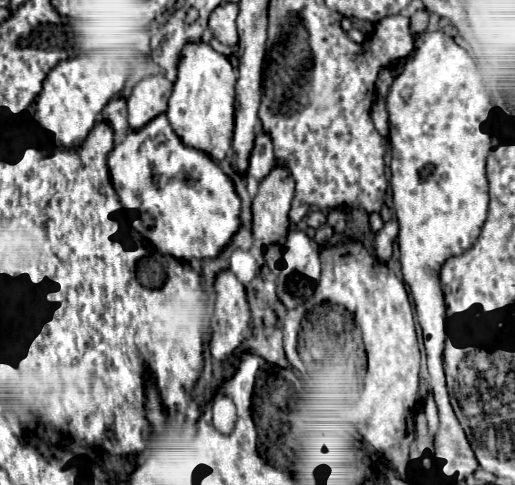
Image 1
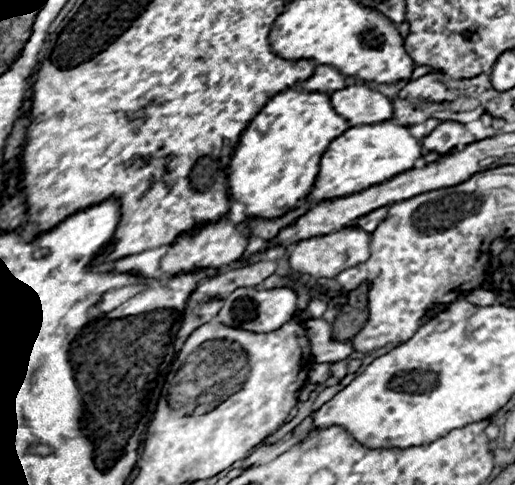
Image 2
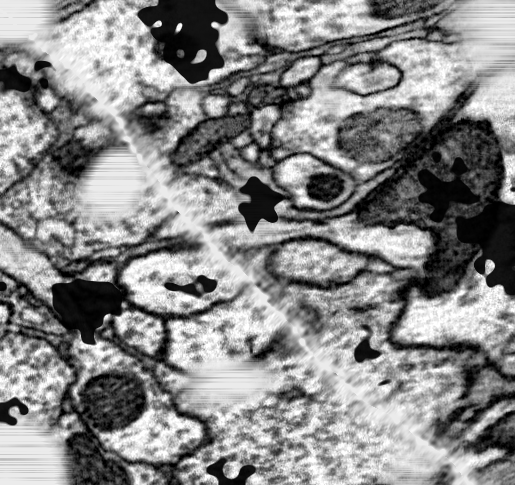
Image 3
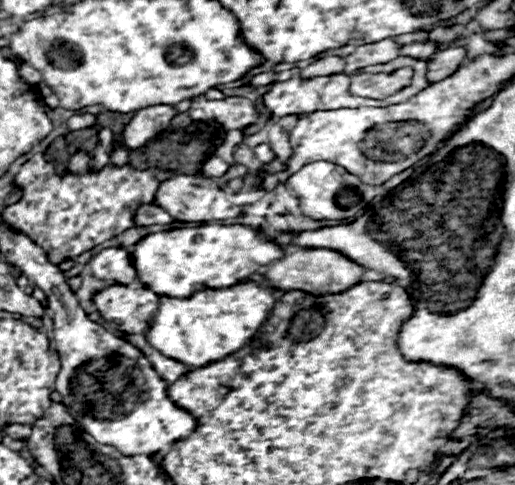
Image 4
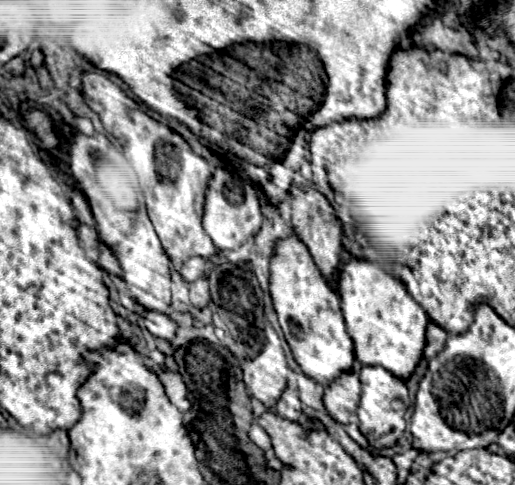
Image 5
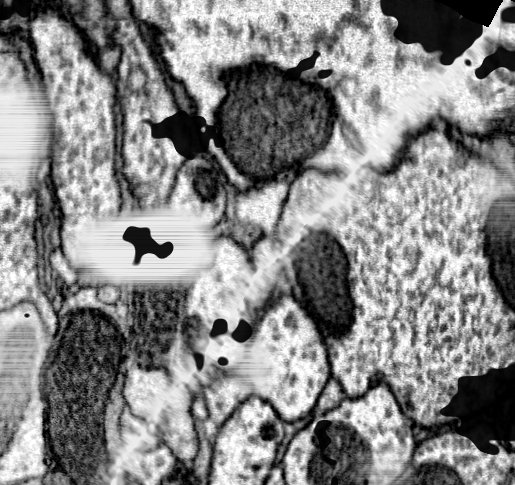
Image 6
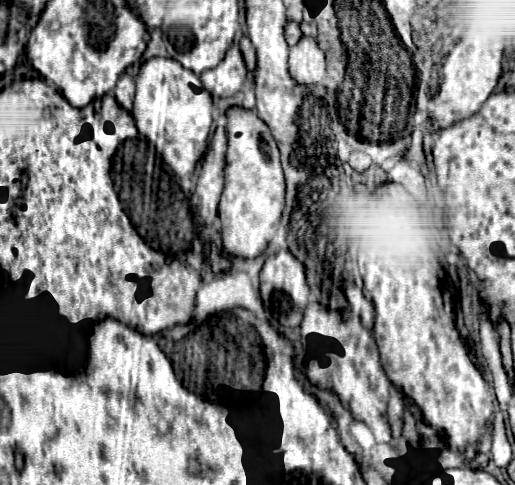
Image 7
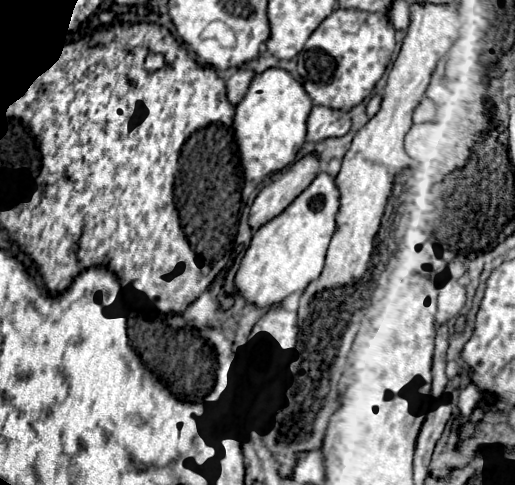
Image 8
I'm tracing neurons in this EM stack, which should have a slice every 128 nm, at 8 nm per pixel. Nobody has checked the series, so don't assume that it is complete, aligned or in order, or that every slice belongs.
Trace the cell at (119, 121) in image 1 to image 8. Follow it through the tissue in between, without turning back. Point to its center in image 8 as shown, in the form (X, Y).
(238, 84)

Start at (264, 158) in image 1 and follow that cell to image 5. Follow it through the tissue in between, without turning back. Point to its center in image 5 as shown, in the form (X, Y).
(287, 405)

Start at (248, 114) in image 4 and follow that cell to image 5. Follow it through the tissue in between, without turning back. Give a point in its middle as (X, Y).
(160, 325)

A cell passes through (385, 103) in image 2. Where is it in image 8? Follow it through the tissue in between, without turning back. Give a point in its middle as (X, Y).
(351, 50)

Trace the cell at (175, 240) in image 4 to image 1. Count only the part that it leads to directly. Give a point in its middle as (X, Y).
(202, 106)

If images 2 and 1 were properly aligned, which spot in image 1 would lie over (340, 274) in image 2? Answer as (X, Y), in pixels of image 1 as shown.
(299, 184)

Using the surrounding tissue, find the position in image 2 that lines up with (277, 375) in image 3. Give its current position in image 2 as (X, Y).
(229, 121)

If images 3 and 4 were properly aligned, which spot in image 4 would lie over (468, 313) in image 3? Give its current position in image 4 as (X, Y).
(481, 321)

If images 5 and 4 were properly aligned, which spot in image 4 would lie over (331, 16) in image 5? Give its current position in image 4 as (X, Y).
(503, 334)

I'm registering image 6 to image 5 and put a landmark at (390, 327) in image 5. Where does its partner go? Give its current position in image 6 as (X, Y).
(295, 362)

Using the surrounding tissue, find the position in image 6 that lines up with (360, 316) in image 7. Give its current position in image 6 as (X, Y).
(134, 146)

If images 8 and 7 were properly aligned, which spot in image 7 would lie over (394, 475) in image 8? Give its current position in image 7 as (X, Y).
(460, 365)

